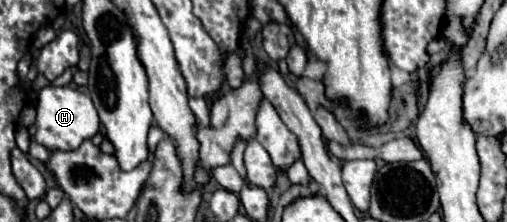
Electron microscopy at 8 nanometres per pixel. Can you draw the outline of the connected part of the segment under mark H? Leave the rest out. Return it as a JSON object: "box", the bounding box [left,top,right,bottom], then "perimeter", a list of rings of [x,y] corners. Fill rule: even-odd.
{"box":[34,86,100,150],"perimeter":[[[46,86],[38,94],[38,108],[36,108],[36,134],[34,140],[48,150],[76,150],[84,140],[90,140],[100,130],[100,120],[92,98],[80,90],[68,86]]]}

